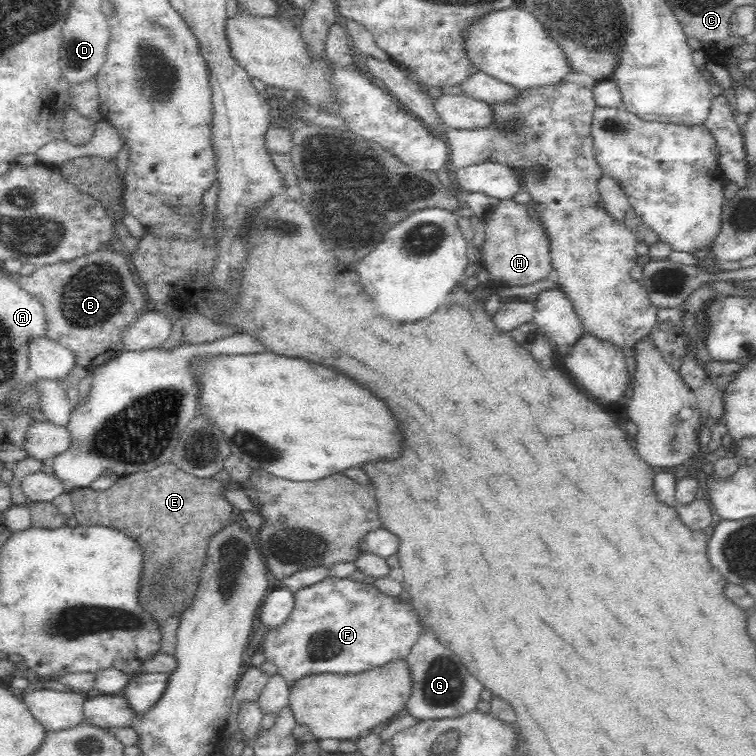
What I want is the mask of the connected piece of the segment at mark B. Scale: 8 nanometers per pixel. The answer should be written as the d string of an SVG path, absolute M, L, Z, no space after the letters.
M109 248L94 250L68 262L37 267L30 276L15 275L19 285L32 293L44 304L48 317L47 337L69 348L76 356L77 363L87 368L98 367L119 352L125 350L124 335L142 313L144 294L134 279L136 273L126 252L114 252Z

